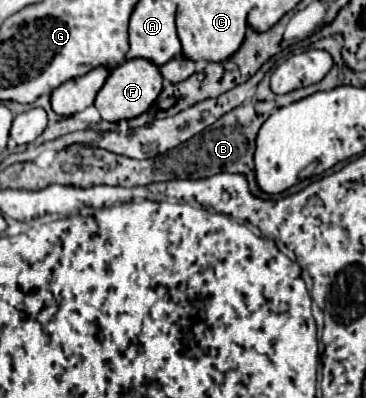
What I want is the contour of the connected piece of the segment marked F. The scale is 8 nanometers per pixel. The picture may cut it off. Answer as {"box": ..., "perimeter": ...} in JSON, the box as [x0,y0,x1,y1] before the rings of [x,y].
{"box":[94,58,162,122],"perimeter":[[[134,58],[134,60],[126,60],[124,64],[116,66],[110,72],[104,86],[96,94],[94,106],[100,112],[102,120],[122,122],[122,120],[130,120],[144,114],[154,104],[160,92],[162,92],[162,76],[160,76],[158,66],[154,66],[152,62],[144,58]]]}

